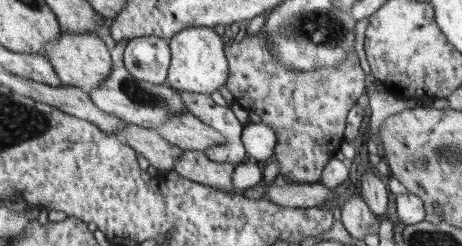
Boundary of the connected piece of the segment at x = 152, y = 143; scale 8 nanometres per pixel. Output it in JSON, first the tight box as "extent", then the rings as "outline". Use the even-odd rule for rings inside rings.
{"extent":[117,123,183,175],"outline":[[[127,123],[127,127],[117,133],[117,137],[125,145],[139,151],[149,161],[151,167],[161,169],[167,175],[173,175],[173,167],[179,161],[179,157],[183,155],[181,147],[163,139],[155,129],[147,129],[147,127]]]}

